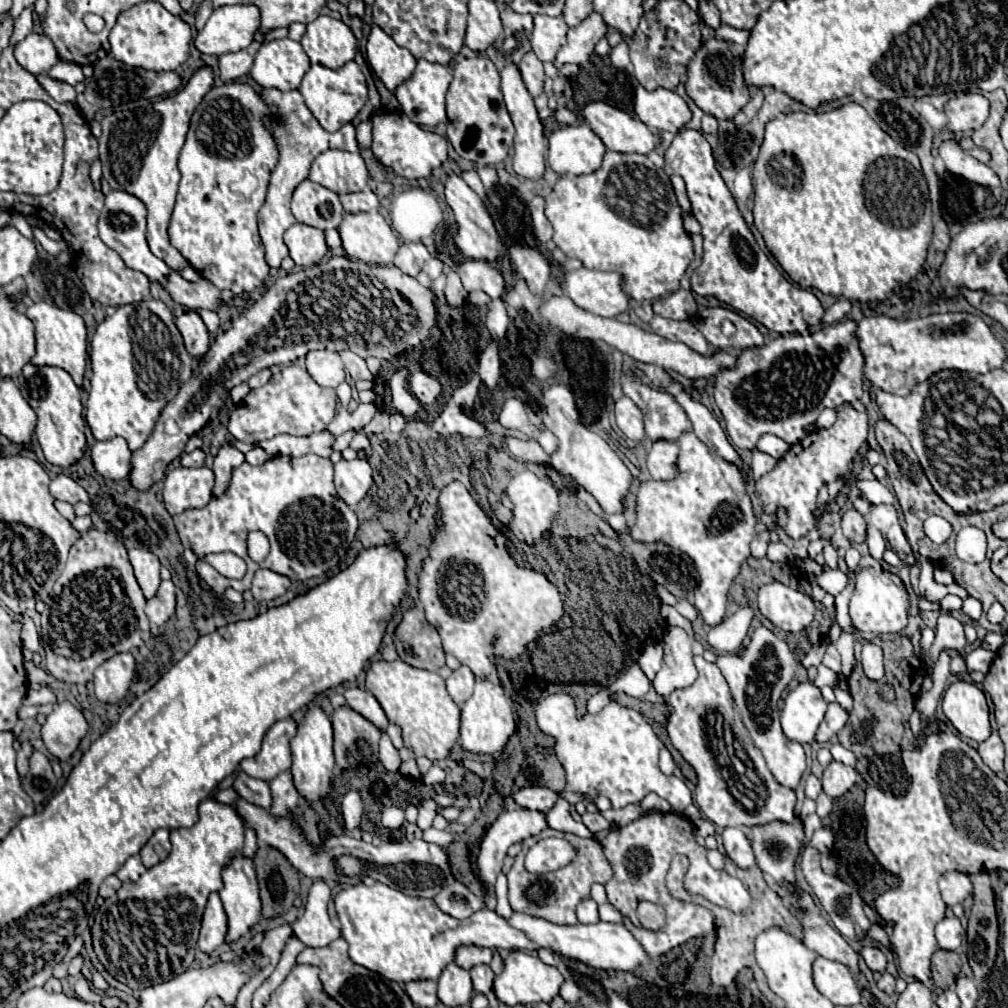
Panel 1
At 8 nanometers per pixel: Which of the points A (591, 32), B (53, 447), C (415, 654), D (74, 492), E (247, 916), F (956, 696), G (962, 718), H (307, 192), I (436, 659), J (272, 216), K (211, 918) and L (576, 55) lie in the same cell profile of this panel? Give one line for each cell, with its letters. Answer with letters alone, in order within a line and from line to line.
A L
B
C I
D
E
F G
H
J
K

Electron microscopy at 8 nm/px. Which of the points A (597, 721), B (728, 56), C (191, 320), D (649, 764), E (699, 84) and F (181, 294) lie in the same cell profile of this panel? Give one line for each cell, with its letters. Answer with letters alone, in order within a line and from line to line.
A D
B E
C
F

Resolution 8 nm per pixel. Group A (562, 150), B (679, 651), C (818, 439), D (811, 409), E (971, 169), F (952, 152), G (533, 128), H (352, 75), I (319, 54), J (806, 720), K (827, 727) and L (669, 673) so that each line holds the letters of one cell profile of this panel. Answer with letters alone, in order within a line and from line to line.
A
B L
C
D
E F
G
H
I
J
K

